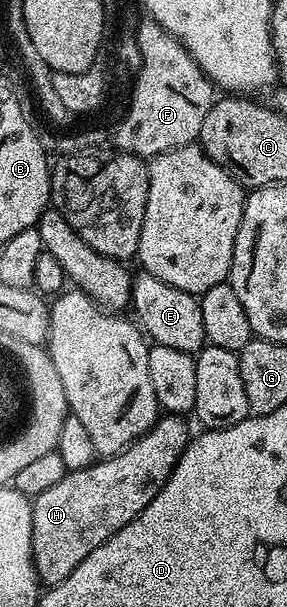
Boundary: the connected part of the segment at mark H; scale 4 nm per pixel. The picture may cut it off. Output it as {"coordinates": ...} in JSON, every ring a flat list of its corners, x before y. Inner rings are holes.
{"coordinates":[[164,414,122,452,100,458,86,468,67,471,54,488,46,488,46,492,31,499,32,563,37,579,45,587,66,580,98,544,126,528,158,496,190,441,184,422,187,421,179,414]]}

